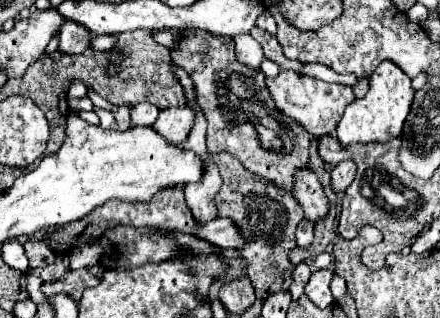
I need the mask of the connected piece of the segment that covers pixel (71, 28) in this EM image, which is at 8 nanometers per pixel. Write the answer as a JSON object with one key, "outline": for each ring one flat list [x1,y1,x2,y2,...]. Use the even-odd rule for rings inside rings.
{"outline":[[67,20,59,30,59,46,57,52,61,54,81,54,87,50,87,44,91,40,91,32,85,32,79,24,71,24]]}

